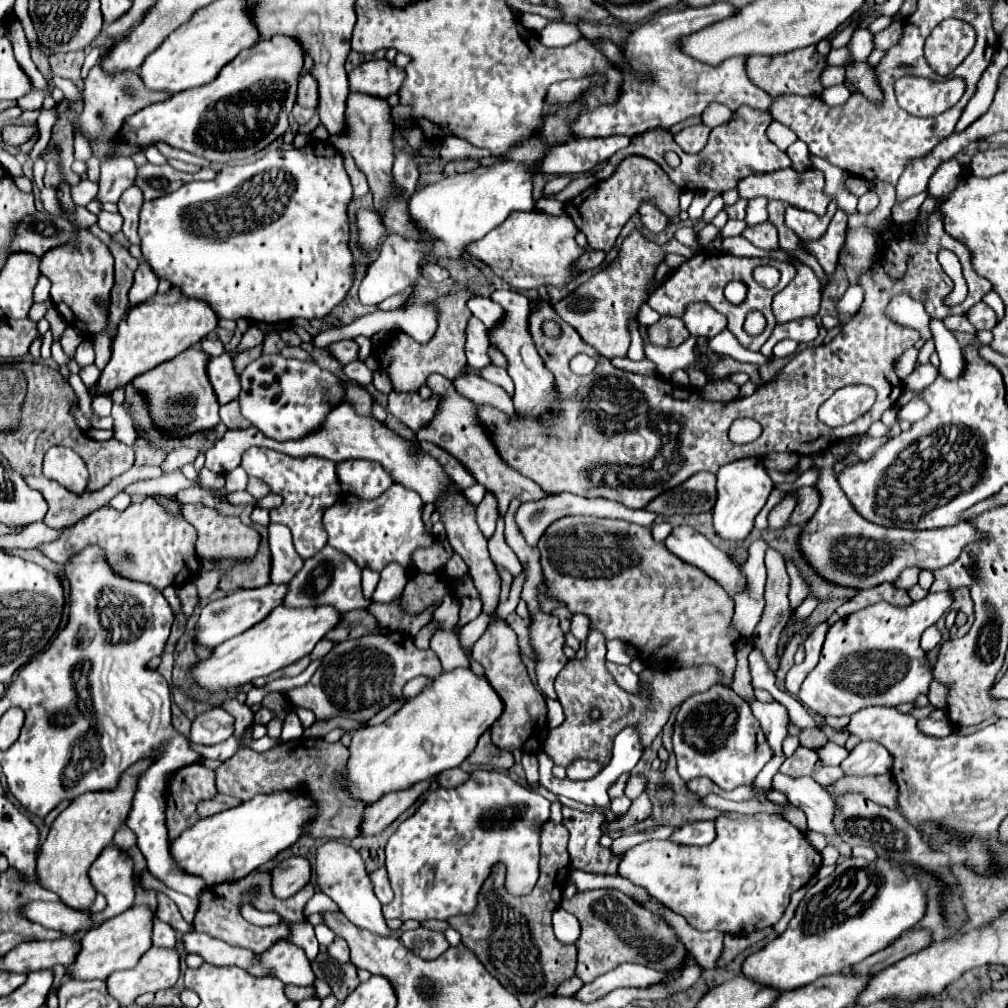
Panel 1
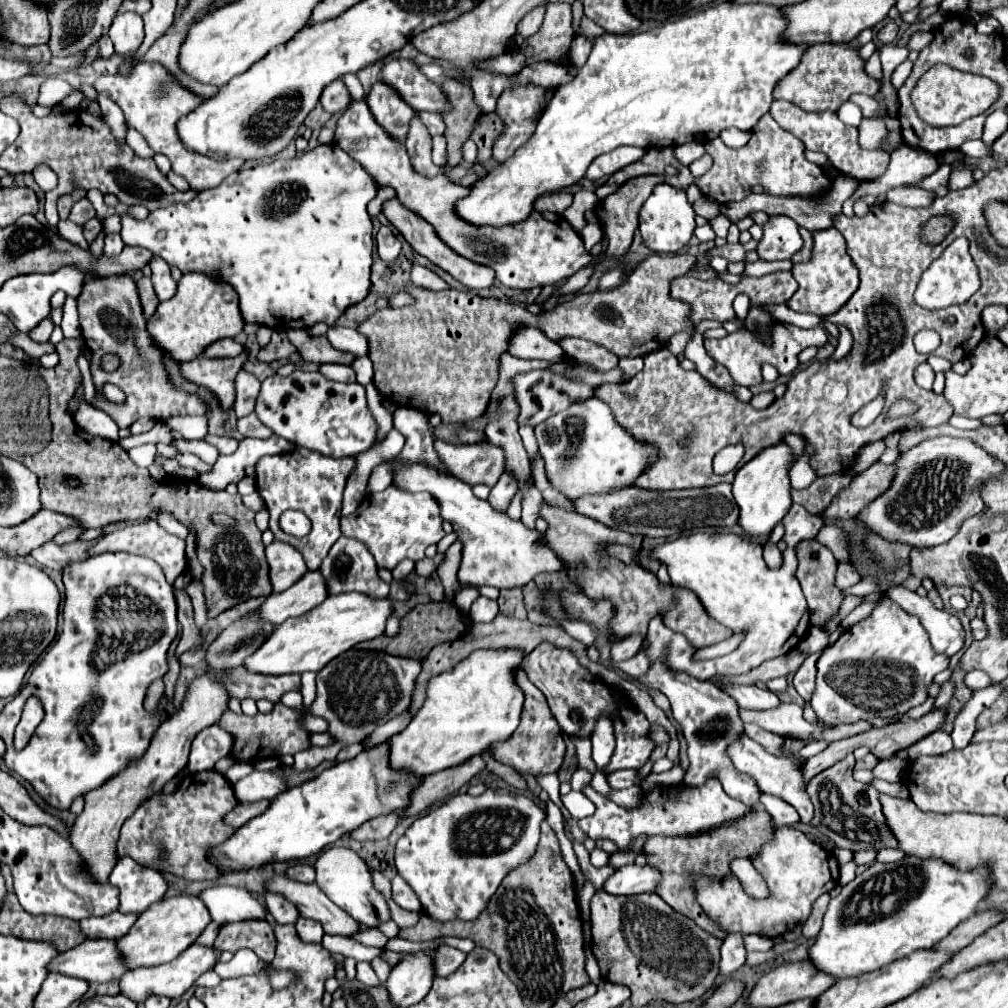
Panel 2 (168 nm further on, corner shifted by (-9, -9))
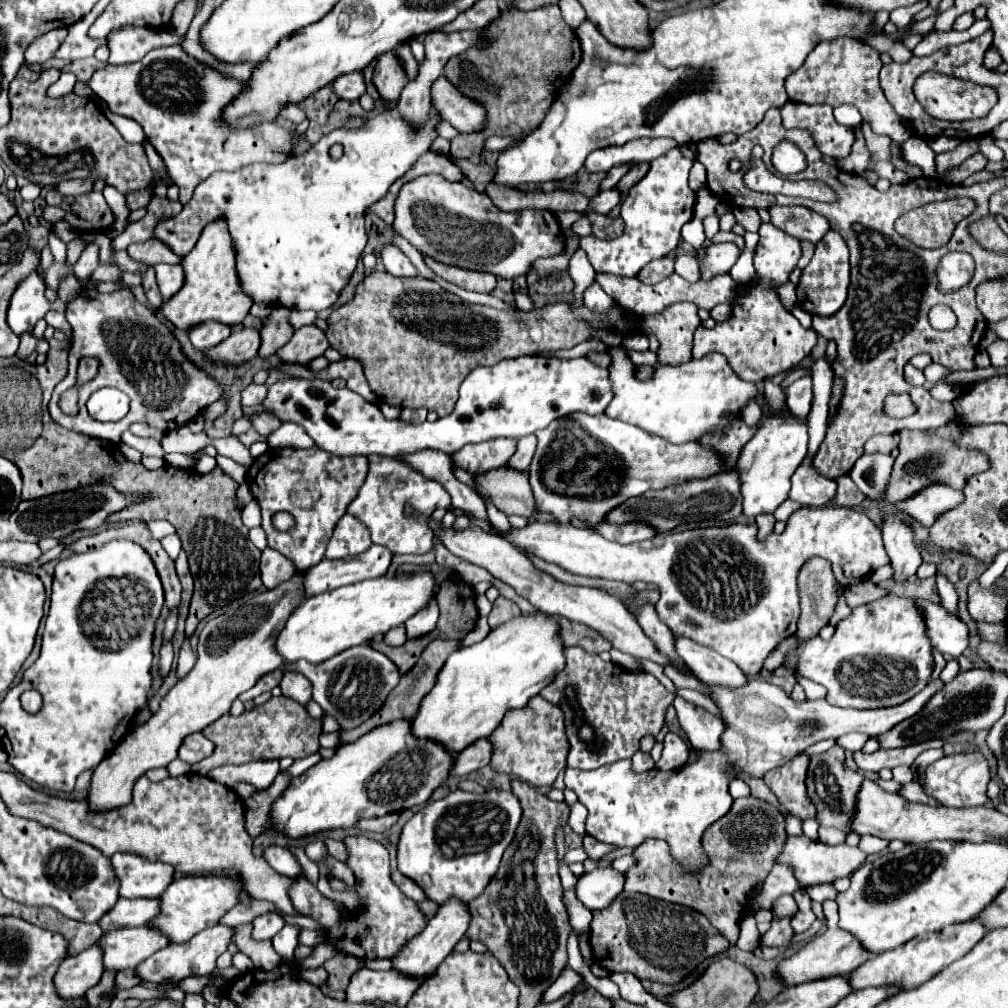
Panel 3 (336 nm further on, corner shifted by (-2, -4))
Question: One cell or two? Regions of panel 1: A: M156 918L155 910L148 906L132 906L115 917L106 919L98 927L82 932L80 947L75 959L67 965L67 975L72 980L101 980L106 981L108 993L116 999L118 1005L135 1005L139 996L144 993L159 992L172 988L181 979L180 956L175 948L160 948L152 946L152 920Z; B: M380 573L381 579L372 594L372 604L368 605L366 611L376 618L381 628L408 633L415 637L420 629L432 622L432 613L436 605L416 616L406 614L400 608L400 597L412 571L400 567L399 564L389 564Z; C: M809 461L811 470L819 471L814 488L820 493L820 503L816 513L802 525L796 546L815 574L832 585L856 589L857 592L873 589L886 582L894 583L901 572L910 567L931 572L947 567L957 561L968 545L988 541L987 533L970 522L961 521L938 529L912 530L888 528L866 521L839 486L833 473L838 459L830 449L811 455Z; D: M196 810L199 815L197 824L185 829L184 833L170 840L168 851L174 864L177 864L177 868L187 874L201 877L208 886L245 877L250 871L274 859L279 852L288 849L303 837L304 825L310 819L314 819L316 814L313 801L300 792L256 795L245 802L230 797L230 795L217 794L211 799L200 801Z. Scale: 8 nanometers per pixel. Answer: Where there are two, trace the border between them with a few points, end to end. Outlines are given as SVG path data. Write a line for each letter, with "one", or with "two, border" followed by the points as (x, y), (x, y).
A: two, border (152, 947), (132, 967), (117, 970), (106, 980)
B: two, border (399, 600), (396, 599), (389, 603), (372, 602)
C: one
D: two, border (241, 802), (231, 808), (199, 818)

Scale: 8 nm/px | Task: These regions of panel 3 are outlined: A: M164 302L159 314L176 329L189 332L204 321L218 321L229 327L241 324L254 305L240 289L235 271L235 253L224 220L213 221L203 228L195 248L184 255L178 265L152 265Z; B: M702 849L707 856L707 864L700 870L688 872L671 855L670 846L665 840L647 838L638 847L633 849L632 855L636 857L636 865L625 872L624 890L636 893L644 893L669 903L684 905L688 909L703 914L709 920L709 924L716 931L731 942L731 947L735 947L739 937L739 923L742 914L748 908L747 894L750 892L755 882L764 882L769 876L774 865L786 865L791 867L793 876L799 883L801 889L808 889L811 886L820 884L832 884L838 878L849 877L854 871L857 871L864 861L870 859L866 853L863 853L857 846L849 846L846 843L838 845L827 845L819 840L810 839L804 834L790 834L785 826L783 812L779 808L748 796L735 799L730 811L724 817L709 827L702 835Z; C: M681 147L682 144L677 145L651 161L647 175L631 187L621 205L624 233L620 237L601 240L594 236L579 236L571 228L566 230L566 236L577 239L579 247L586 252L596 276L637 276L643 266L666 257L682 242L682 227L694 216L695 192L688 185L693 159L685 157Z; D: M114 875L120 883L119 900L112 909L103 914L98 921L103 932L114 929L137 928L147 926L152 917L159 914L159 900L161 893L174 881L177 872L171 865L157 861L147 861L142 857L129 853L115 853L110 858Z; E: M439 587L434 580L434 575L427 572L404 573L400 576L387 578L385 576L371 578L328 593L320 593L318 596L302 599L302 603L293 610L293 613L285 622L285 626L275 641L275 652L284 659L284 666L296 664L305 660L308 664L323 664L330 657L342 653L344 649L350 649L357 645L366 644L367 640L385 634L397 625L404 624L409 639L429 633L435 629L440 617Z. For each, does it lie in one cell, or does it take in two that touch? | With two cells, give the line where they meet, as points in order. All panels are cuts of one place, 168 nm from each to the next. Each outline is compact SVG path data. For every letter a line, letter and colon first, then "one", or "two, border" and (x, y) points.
A: two, border (180, 263), (183, 276), (182, 285), (164, 301)
B: two, border (788, 832), (774, 859), (775, 864)
C: one
D: two, border (119, 898), (138, 897), (157, 898)
E: two, border (436, 596), (434, 595), (423, 607), (403, 623)

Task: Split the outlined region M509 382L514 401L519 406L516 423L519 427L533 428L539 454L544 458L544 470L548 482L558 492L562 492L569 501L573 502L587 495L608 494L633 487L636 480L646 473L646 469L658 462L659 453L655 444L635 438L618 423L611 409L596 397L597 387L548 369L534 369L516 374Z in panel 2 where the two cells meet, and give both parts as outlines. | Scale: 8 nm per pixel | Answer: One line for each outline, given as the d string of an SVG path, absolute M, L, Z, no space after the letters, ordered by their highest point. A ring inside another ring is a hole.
M534 369L516 374L510 378L509 382L512 386L514 401L519 406L516 423L519 427L531 426L533 429L551 416L566 411L571 404L595 398L595 391L597 391L597 387L586 384L582 380L574 380L548 369Z
M596 396L571 404L566 411L551 416L533 430L539 454L544 458L548 482L572 502L587 495L633 487L646 469L659 459L655 444L635 438Z

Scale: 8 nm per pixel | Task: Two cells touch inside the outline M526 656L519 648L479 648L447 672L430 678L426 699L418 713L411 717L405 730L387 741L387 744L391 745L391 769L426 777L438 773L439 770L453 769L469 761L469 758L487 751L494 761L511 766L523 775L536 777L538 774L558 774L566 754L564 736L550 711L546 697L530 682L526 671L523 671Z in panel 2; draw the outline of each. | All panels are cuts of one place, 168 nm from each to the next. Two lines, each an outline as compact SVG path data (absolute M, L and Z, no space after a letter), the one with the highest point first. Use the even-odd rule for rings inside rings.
M479 648L461 660L447 672L430 678L426 699L418 713L411 717L405 730L388 739L391 745L389 764L391 769L426 777L439 770L453 769L469 758L477 757L496 742L503 742L512 736L519 726L521 710L525 702L522 688L516 681L516 674L523 670L527 654L519 648Z
M519 670L516 674L516 681L525 695L519 726L514 730L510 738L490 745L490 747L486 748L486 751L492 755L494 761L511 766L511 768L523 775L529 774L536 777L538 774L558 774L566 754L566 744L564 744L562 729L560 729L556 718L550 711L546 697L539 688L530 682L526 671Z

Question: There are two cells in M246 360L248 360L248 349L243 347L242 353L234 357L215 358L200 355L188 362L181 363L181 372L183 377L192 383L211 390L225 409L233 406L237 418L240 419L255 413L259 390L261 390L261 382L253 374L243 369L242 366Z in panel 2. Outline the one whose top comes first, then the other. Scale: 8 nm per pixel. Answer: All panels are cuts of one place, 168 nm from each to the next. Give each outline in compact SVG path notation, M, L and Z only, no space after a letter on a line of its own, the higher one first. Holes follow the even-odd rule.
M243 347L241 354L234 357L215 358L200 355L181 363L183 377L196 385L202 385L218 397L225 409L235 402L235 379L248 360L248 349Z
M242 369L235 379L234 411L238 419L255 413L261 382L250 372Z

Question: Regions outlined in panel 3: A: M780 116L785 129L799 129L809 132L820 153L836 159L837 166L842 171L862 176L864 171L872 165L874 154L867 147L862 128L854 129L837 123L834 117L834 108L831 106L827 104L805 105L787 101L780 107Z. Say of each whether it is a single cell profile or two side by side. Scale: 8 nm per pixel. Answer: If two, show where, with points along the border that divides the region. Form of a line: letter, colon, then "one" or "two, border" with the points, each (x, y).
A: two, border (855, 129), (853, 131), (853, 142), (850, 152), (837, 161)

